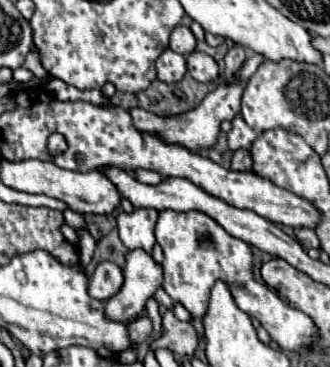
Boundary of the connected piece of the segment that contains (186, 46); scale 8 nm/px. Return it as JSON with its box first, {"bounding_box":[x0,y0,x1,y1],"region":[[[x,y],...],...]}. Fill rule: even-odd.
{"bounding_box":[170,26,196,56],"region":[[[178,26],[176,30],[172,30],[172,36],[170,36],[170,48],[182,56],[188,56],[190,52],[194,52],[194,46],[196,46],[196,38],[194,34],[190,32],[188,26]]]}

